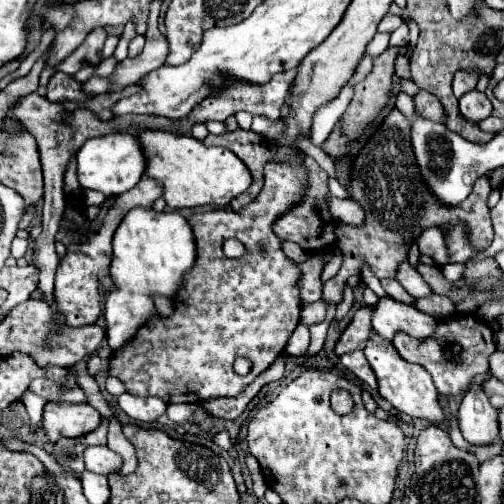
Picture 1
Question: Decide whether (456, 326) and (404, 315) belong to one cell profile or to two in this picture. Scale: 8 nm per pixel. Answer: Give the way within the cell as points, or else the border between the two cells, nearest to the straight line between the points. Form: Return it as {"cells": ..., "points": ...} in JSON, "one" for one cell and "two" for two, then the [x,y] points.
{"cells":"two","points":[[393,342],[394,336],[398,334],[409,335],[413,339],[430,339],[430,336],[434,336],[440,320]]}

